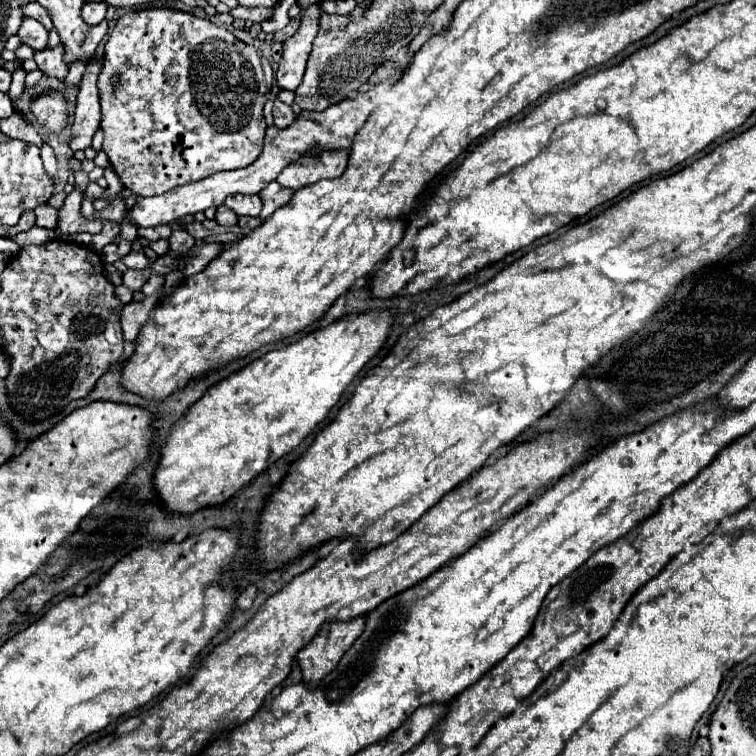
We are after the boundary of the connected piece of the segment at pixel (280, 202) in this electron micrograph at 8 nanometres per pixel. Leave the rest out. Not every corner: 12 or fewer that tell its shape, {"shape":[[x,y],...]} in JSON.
{"shape":[[277,181],[259,193],[263,201],[261,219],[273,215],[289,203],[291,189],[283,189]]}

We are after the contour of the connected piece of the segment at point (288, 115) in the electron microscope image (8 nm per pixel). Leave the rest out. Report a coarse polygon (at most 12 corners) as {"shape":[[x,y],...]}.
{"shape":[[275,99],[275,127],[287,129],[297,119],[293,109]]}

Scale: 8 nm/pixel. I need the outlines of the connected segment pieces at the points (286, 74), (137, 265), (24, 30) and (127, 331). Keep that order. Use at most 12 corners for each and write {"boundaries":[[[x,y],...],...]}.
{"boundaries":[[[317,3],[303,13],[299,31],[285,41],[277,69],[279,89],[301,85],[319,29]],[[131,251],[123,257],[129,269],[149,267],[149,259],[143,251]],[[31,17],[19,27],[23,45],[35,51],[47,47],[49,31]],[[159,293],[133,301],[121,311],[125,341],[135,341],[139,327],[159,301]]]}

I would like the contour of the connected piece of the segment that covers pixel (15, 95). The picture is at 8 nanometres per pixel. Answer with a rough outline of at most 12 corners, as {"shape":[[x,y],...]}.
{"shape":[[25,71],[13,73],[9,97],[15,105],[25,89]]}

